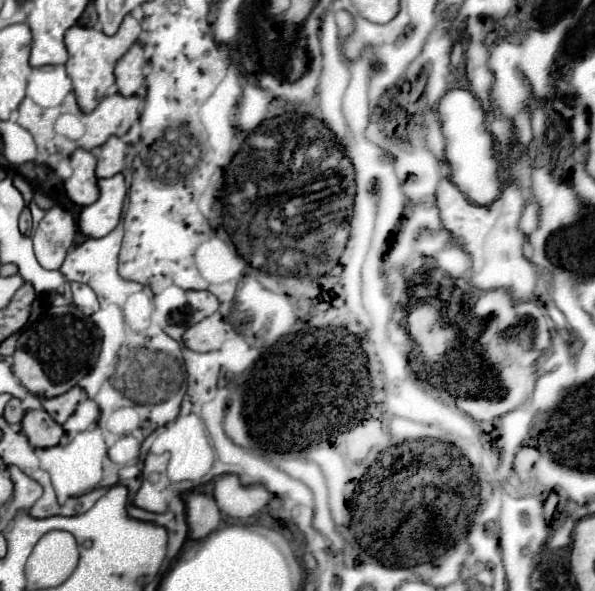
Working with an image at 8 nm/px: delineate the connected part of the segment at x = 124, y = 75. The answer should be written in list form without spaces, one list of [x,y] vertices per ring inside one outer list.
[[[135,43],[117,61],[115,79],[117,79],[117,87],[119,87],[121,95],[135,95],[141,89],[141,85],[145,81],[143,63],[145,63],[145,57],[143,57],[143,45],[141,43]]]

